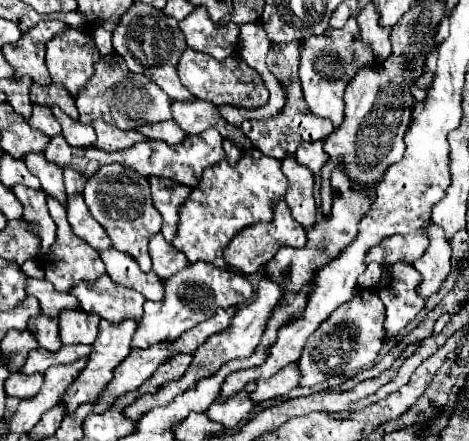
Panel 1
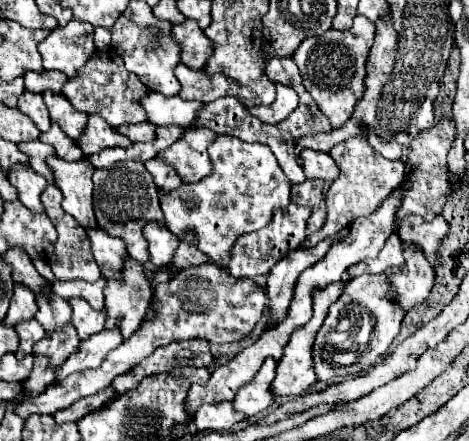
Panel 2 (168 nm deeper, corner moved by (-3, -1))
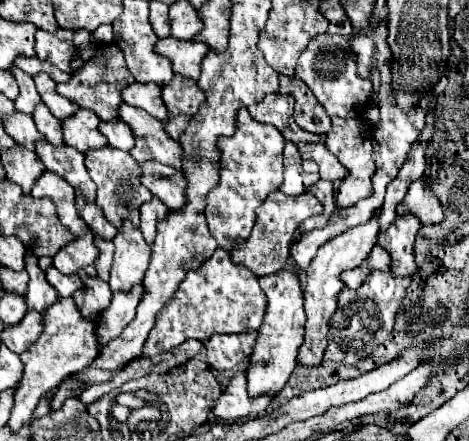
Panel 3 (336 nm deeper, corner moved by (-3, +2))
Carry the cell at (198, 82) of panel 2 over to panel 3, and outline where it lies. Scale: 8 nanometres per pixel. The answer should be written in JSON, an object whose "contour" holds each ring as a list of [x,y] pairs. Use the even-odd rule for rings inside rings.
{"contour":[[[174,76],[168,84],[164,84],[162,100],[164,100],[164,106],[168,108],[166,120],[170,120],[178,114],[194,116],[198,106],[204,102],[204,92],[196,86],[194,80]]]}

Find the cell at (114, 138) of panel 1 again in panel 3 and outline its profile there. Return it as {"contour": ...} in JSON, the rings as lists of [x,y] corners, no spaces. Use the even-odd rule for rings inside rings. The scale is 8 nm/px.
{"contour":[[[80,108],[68,120],[62,120],[62,136],[64,144],[76,148],[78,152],[86,152],[90,148],[104,148],[108,140],[98,130],[98,116]]]}

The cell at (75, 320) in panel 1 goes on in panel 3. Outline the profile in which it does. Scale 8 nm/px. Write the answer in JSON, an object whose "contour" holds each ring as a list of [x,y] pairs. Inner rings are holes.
{"contour":[[[80,272],[78,276],[80,280],[84,280],[84,284],[88,284],[88,288],[84,288],[84,292],[76,292],[74,300],[86,318],[96,318],[96,314],[100,314],[110,304],[112,290],[108,282],[100,278],[92,278],[86,272]]]}

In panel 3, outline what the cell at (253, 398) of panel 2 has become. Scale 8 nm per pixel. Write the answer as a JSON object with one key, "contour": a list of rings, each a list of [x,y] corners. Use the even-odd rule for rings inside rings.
{"contour":[[[284,268],[272,276],[260,278],[260,288],[268,298],[268,308],[264,312],[262,326],[258,328],[258,342],[250,356],[250,368],[246,374],[250,396],[260,396],[268,392],[276,394],[284,388],[284,384],[296,368],[296,356],[304,340],[306,322],[304,292],[300,286],[300,272],[296,272],[296,268]]]}

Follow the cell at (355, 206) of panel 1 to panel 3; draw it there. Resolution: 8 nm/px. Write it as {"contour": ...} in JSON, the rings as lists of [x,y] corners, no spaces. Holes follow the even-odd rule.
{"contour":[[[334,116],[332,118],[332,128],[326,134],[326,148],[338,156],[338,160],[348,168],[348,176],[342,180],[340,190],[336,194],[338,200],[338,208],[348,208],[354,206],[358,200],[368,198],[372,194],[372,176],[376,172],[376,164],[372,160],[372,138],[370,138],[370,124],[358,118],[340,118]]]}

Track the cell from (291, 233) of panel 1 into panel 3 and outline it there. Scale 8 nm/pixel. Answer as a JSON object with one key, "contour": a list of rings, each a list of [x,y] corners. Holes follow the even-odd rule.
{"contour":[[[280,190],[272,192],[272,196],[268,196],[268,200],[264,200],[264,204],[260,208],[256,208],[256,226],[254,226],[250,238],[232,248],[232,252],[230,252],[232,260],[236,264],[244,264],[256,276],[276,274],[278,270],[282,270],[286,266],[286,260],[290,258],[292,236],[298,230],[298,226],[306,218],[320,214],[320,212],[322,212],[320,200],[316,200],[316,196],[312,196],[308,192],[298,194],[298,196],[286,196]]]}

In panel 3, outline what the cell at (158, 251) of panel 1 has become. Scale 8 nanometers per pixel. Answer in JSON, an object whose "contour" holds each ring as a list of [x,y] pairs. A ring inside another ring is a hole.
{"contour":[[[156,196],[140,206],[140,230],[148,244],[152,244],[152,238],[156,236],[156,222],[162,220],[166,214],[168,208],[164,208],[164,202],[156,200]]]}

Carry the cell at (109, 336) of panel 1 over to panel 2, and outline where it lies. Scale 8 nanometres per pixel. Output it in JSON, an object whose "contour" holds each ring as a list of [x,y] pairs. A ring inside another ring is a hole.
{"contour":[[[134,259],[126,261],[124,281],[108,281],[104,289],[106,297],[106,329],[120,327],[124,339],[128,339],[138,327],[150,303],[150,283],[144,275],[144,267]]]}

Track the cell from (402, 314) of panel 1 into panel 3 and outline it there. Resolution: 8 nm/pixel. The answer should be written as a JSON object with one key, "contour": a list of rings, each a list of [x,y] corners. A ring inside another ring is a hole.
{"contour":[[[396,214],[396,220],[388,226],[388,230],[378,234],[378,244],[390,252],[392,256],[392,274],[412,276],[416,274],[414,262],[414,238],[420,230],[420,220],[408,214]]]}

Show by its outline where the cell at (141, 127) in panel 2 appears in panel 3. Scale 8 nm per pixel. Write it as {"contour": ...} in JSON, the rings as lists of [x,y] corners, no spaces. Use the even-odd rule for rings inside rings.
{"contour":[[[112,120],[112,122],[100,122],[100,132],[106,136],[108,144],[112,148],[120,148],[120,150],[130,150],[134,144],[134,136],[128,128],[128,124],[120,122],[120,120]]]}

